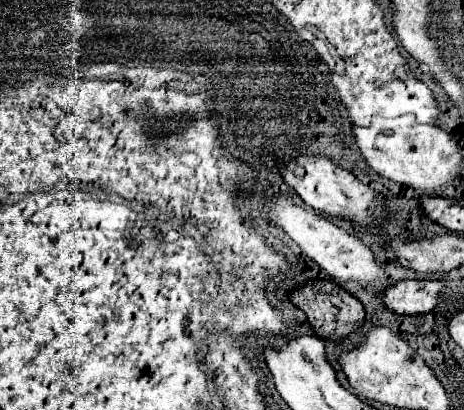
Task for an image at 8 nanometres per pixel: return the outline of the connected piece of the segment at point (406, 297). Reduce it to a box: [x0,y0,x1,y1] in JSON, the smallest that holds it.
[383,281,441,315]

